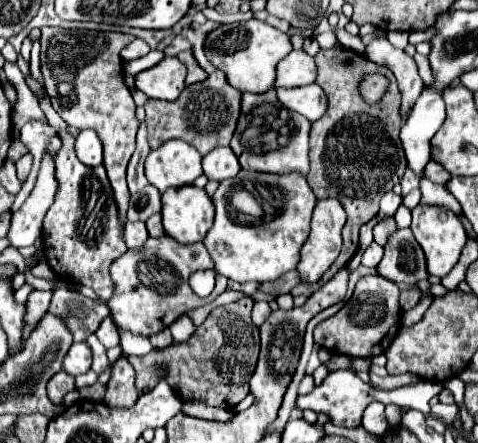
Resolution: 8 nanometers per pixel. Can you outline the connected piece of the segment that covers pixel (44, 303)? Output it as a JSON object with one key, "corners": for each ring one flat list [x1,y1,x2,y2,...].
{"corners":[[32,291,28,301,26,301,26,331,24,331,24,341,26,337,30,335,30,331,36,327,36,323,46,315,48,311,48,305,50,305,50,297,52,293,50,291]]}

